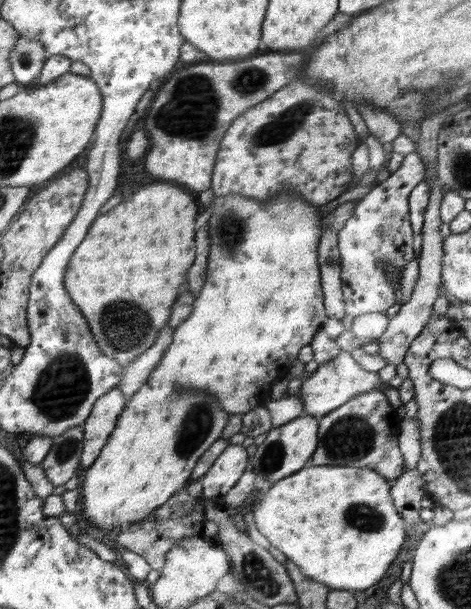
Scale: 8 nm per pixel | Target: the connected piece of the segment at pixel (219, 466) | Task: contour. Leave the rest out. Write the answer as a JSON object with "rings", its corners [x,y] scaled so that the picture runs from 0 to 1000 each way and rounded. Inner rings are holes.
{"rings":[[[490,729],[461,750],[452,765],[425,787],[429,816],[452,819],[465,813],[480,813],[510,790],[524,767],[524,741],[507,729]]]}

